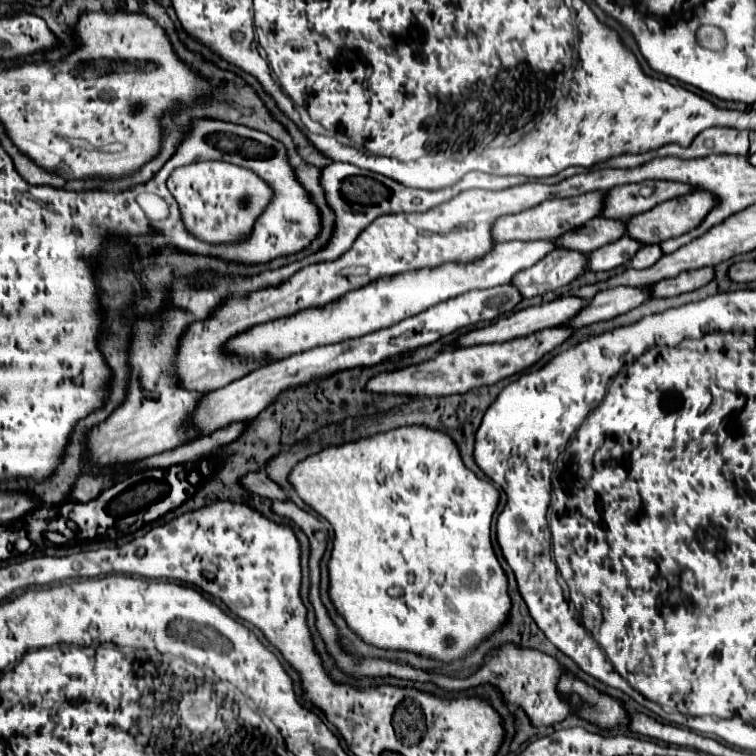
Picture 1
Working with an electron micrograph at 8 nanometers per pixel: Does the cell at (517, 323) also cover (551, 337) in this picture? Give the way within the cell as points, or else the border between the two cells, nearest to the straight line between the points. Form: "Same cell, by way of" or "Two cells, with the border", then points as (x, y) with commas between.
Two cells, with the border (458, 347), (507, 342), (520, 336), (527, 336), (528, 334), (534, 334), (534, 332), (538, 333), (538, 330), (566, 325)

